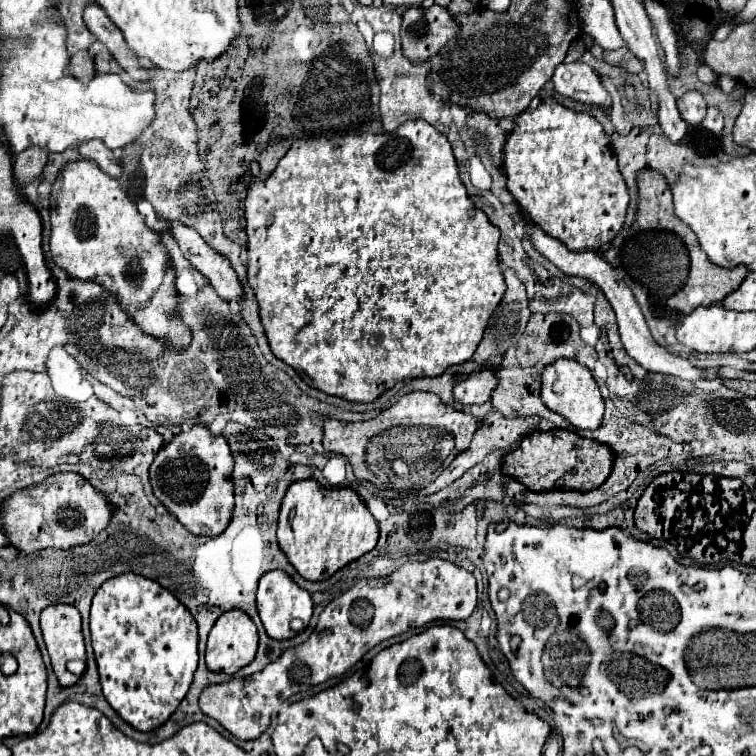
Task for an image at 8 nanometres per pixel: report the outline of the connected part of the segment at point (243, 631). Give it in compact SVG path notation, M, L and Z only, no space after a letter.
M240 609L222 613L208 635L206 665L214 673L234 675L246 667L258 649L254 621Z

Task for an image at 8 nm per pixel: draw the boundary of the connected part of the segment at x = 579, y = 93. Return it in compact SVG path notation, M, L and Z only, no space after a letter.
M562 63L556 67L552 75L554 91L560 93L562 97L580 101L580 103L590 103L590 105L610 105L610 97L600 85L600 77L592 67L586 63Z

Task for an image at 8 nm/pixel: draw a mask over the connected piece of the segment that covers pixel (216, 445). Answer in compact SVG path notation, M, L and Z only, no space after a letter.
M194 425L186 433L176 435L170 443L166 443L156 455L150 467L150 481L156 497L162 505L194 535L220 535L230 523L234 509L234 483L232 483L234 459L228 449L228 443L222 435L214 435L204 425Z

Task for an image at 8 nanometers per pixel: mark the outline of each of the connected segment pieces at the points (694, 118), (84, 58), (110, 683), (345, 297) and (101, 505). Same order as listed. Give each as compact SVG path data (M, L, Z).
M686 91L678 101L676 101L678 109L680 109L680 115L682 119L692 125L692 127L698 127L702 121L704 121L704 113L708 109L704 97L700 91Z
M80 51L80 53L74 53L72 59L70 59L70 73L74 77L80 77L82 81L90 81L96 73L96 65L94 65L94 57L90 51Z
M124 573L108 579L94 595L90 611L90 631L100 673L100 685L112 709L128 725L142 733L154 731L156 727L164 725L176 711L180 701L186 697L198 665L198 631L190 611L156 581L134 573Z
M410 119L392 133L360 133L334 139L296 141L278 161L278 167L264 181L256 181L246 197L248 235L248 281L260 305L260 317L272 353L296 369L296 373L316 389L342 397L350 403L370 403L394 383L416 377L438 377L452 365L468 361L482 341L490 317L500 305L506 283L500 273L500 229L492 225L484 211L476 209L458 175L452 147L440 131L424 119Z
M54 473L42 483L16 491L4 503L2 511L2 525L10 545L24 553L34 553L48 547L72 549L76 545L86 545L102 533L112 519L112 507L106 497L76 473Z

